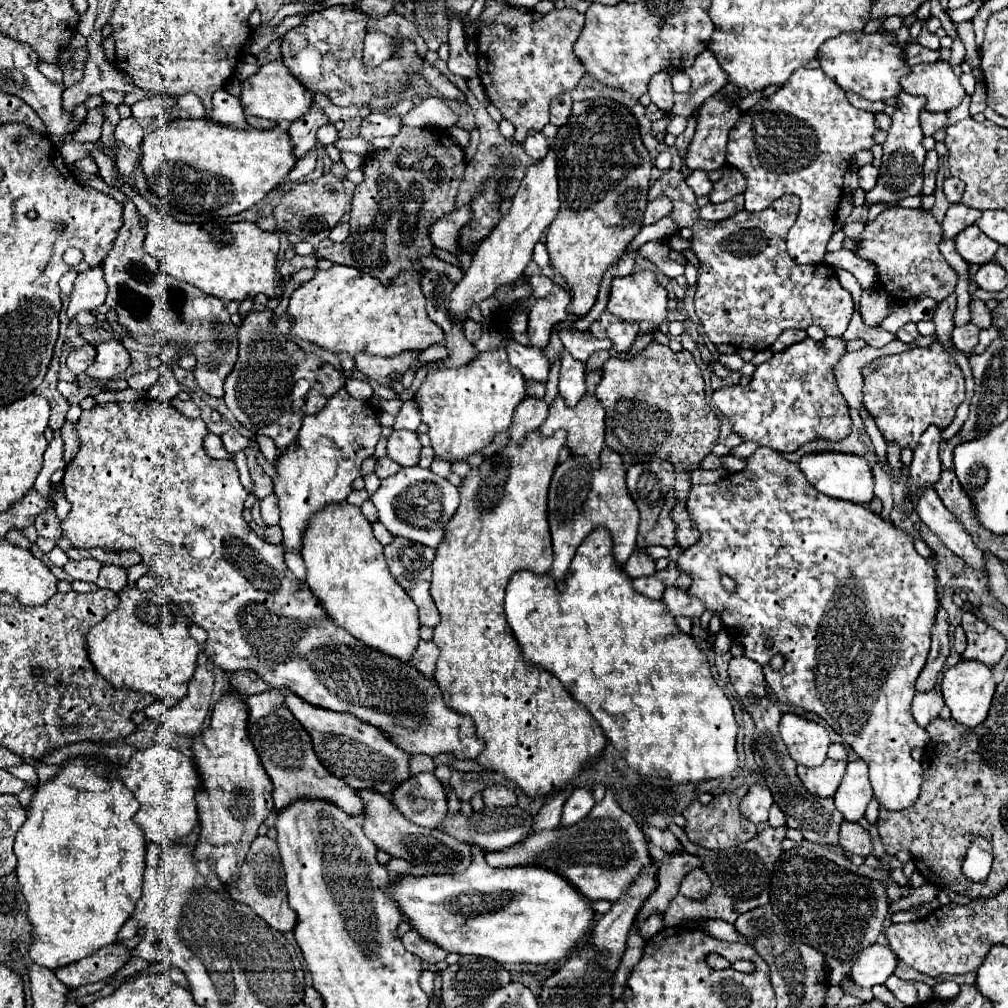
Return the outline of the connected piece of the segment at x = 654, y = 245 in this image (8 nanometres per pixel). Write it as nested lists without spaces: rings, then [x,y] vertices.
[[[661,240],[650,241],[638,250],[644,258],[650,260],[650,262],[654,262],[658,266],[658,270],[664,272],[668,278],[676,278],[678,274],[682,274],[684,266],[670,260],[670,251],[669,246]]]

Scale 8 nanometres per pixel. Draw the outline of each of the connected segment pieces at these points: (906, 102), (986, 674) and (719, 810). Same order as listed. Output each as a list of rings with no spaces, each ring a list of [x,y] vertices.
[[[906,92],[898,94],[898,104],[896,112],[892,114],[892,126],[888,130],[888,138],[882,144],[884,146],[884,156],[882,156],[882,166],[880,166],[880,176],[878,176],[878,186],[866,192],[866,202],[864,206],[872,204],[894,204],[900,202],[908,196],[920,196],[922,190],[922,164],[924,164],[924,146],[922,138],[924,132],[920,130],[920,112],[924,108],[926,98],[922,96],[911,96]]]
[[[960,660],[956,666],[948,668],[942,676],[942,696],[946,706],[952,712],[952,718],[964,726],[978,726],[986,720],[988,716],[988,708],[994,696],[994,680],[992,680],[992,672],[988,666],[984,666],[982,662],[972,662],[972,660]]]
[[[740,786],[736,790],[718,794],[718,796],[714,796],[714,800],[708,806],[700,806],[700,802],[694,800],[682,812],[682,816],[686,818],[686,828],[684,828],[686,836],[694,844],[700,844],[700,846],[712,848],[712,850],[722,850],[722,848],[728,848],[728,846],[738,846],[740,842],[746,842],[748,838],[754,838],[758,834],[758,828],[752,822],[740,818],[740,812],[738,812],[738,804],[742,802],[746,792],[748,792],[748,786]]]

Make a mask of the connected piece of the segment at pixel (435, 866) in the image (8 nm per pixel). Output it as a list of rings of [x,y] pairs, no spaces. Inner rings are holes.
[[[356,790],[356,792],[364,802],[362,830],[380,850],[390,854],[392,858],[404,858],[412,862],[420,874],[454,874],[468,868],[472,860],[468,844],[448,838],[448,834],[444,834],[442,830],[430,830],[430,828],[412,824],[398,812],[396,806],[392,806],[392,802],[386,796],[374,790]]]

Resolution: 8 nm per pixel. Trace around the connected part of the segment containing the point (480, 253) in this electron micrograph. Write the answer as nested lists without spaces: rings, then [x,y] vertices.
[[[554,148],[546,154],[544,160],[532,164],[526,170],[526,176],[520,182],[520,188],[516,196],[512,198],[512,210],[498,222],[498,226],[492,230],[492,234],[480,242],[480,246],[474,252],[470,268],[464,272],[464,278],[456,284],[456,288],[450,294],[448,314],[458,320],[468,320],[468,310],[472,306],[478,306],[482,300],[496,294],[496,290],[504,284],[516,282],[522,274],[528,262],[532,260],[534,244],[540,240],[542,232],[552,224],[560,208],[558,200],[558,162]]]

